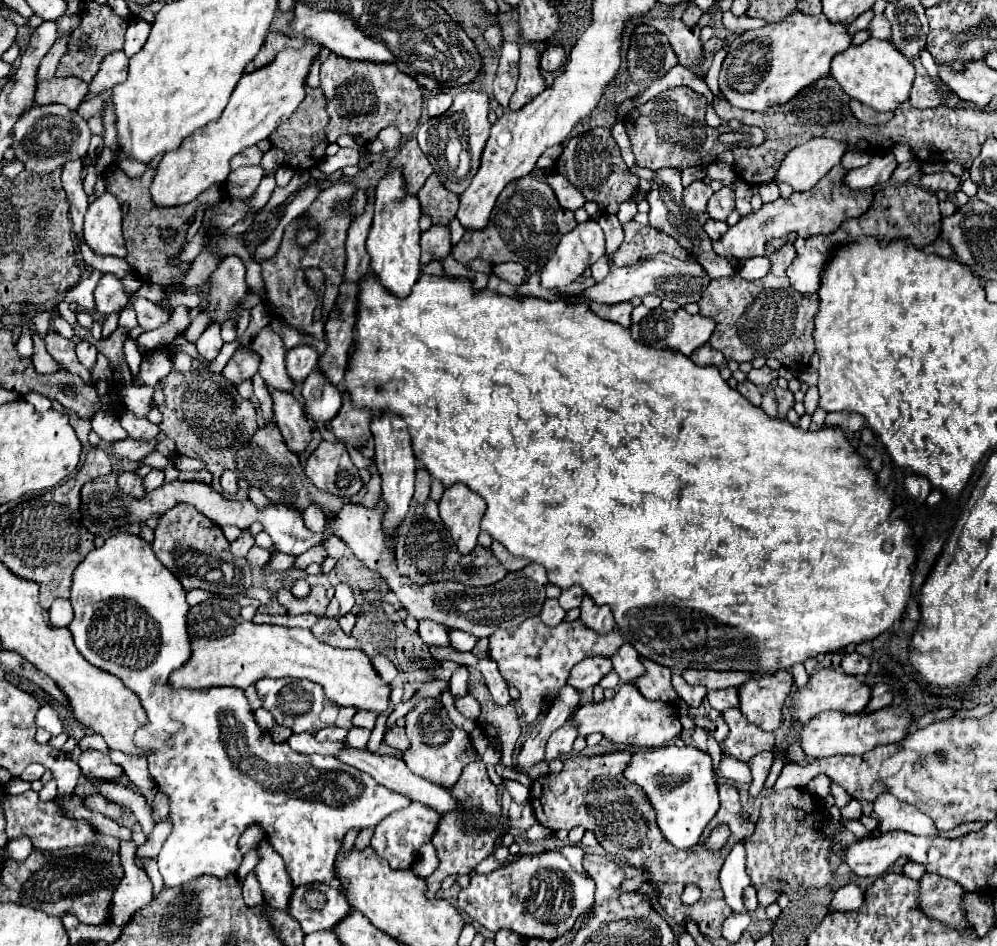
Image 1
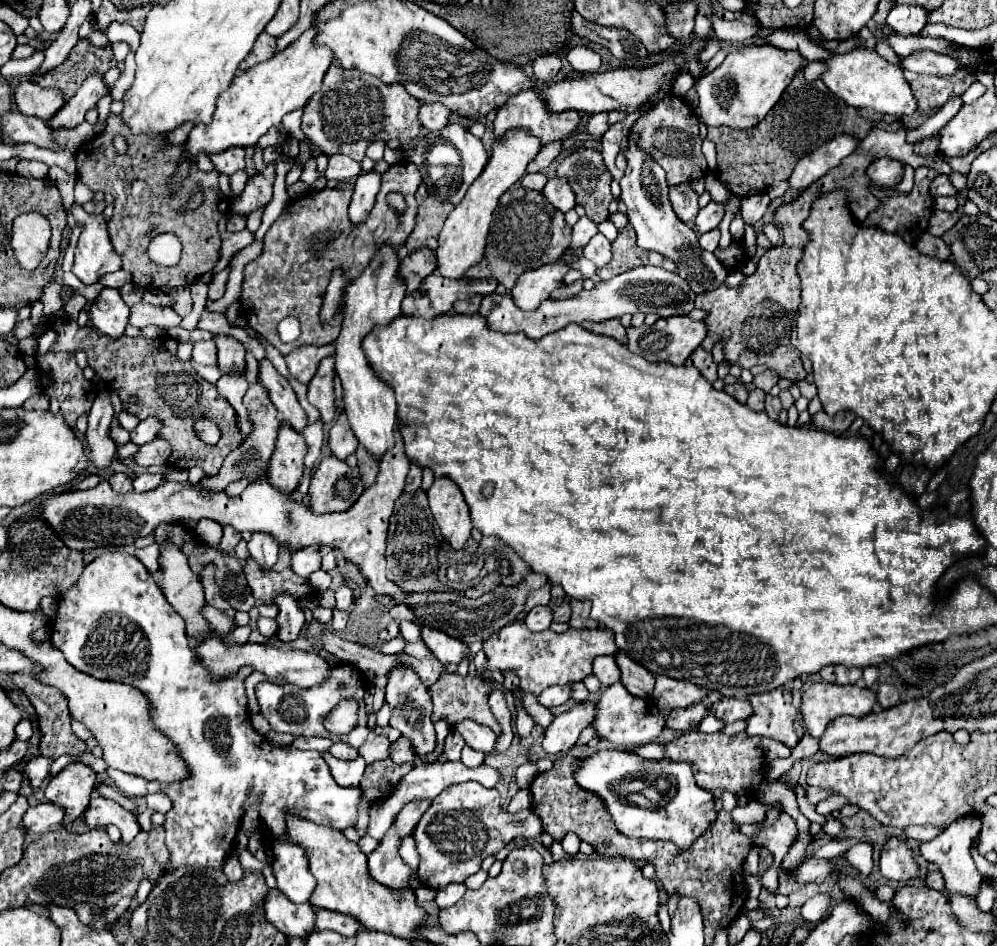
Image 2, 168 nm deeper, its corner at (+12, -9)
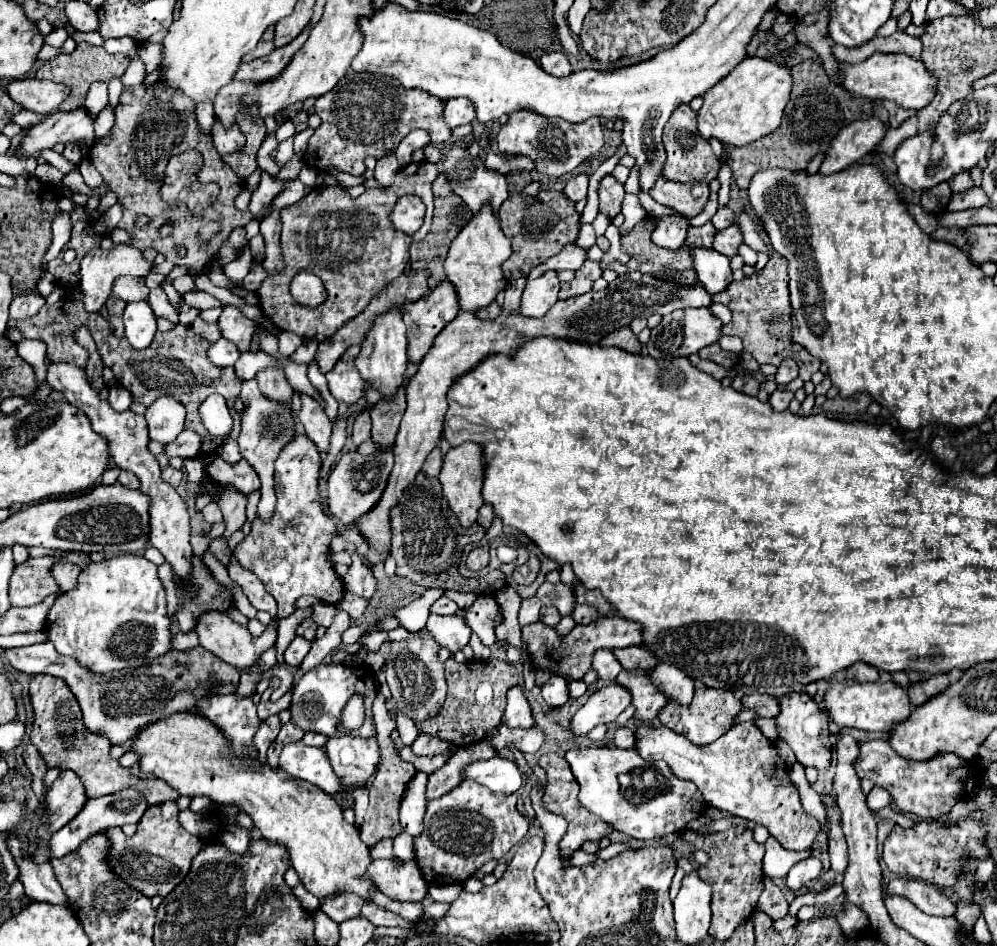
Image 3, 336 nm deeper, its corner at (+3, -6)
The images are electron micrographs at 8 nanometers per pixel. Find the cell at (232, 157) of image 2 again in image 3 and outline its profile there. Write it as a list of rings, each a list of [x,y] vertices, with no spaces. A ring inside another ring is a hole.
[[[215,120],[213,128],[211,128],[211,136],[213,136],[213,146],[217,148],[217,152],[221,156],[237,152],[237,150],[241,150],[241,146],[245,146],[245,136],[241,134],[237,124],[231,124],[227,128],[219,120]]]

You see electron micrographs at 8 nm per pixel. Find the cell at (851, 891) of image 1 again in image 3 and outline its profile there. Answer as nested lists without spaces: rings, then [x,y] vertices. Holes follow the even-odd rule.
[[[911,878],[890,880],[888,893],[905,896],[915,906],[919,906],[925,914],[933,914],[933,916],[953,916],[957,910],[955,902],[949,896],[945,896],[945,892],[939,892],[939,888],[931,884],[923,884],[919,880],[911,880]]]

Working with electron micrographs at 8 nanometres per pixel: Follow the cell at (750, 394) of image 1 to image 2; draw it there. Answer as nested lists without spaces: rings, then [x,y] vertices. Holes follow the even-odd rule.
[[[734,383],[734,385],[726,385],[724,387],[724,391],[728,393],[728,395],[732,395],[736,401],[740,401],[740,403],[746,403],[746,399],[748,399],[748,387],[744,385],[744,383]]]

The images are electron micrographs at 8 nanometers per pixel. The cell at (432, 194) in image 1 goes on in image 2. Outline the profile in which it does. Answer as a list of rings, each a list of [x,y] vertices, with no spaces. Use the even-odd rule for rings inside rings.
[[[424,183],[416,191],[416,201],[418,201],[416,227],[410,233],[410,237],[406,239],[406,247],[408,247],[408,251],[420,249],[420,247],[436,249],[442,223],[448,217],[448,213],[454,209],[454,205],[438,201],[434,195],[430,195],[426,191]]]

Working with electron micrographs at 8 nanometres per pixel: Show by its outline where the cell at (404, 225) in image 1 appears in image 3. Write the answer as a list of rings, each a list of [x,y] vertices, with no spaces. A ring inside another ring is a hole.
[[[399,308],[381,314],[381,318],[377,318],[377,322],[373,324],[373,330],[369,332],[369,338],[365,338],[365,342],[361,344],[361,354],[355,360],[357,370],[367,382],[371,382],[373,388],[379,388],[385,398],[391,398],[403,386],[403,374],[407,368],[405,346],[405,324],[401,320]]]

